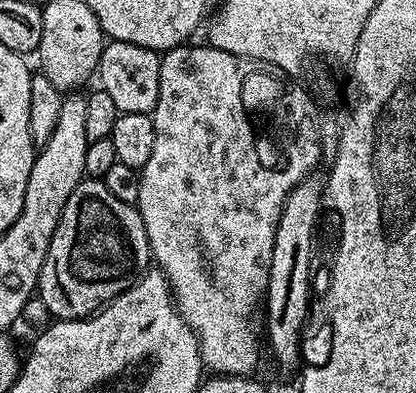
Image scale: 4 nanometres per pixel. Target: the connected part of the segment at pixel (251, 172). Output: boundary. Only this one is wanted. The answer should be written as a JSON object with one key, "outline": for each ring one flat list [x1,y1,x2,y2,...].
{"outline":[[204,44,204,46,191,45,175,46,172,50,166,51,159,60,161,64,161,88,157,92,157,104,153,111,157,140,153,143,153,153,149,155,149,160,143,165,139,175,141,192,139,193,137,209,145,224,145,232,149,236,154,265,161,268,163,273,166,274,175,304,179,307,179,314,185,319,187,325,197,332,199,355,204,367,215,376,224,374,247,376,252,373,251,369,259,362,259,336,261,340,261,334,260,331,258,334,255,329,258,326,260,329,261,326,261,303,264,301,267,281,269,280,267,265,273,260,273,240,277,232,277,224,281,220,283,205,291,189,298,182,308,177,314,171,311,169,322,160,323,146,321,143,315,142,319,140,308,140,305,144,301,144,298,152,293,155,293,169,290,172,287,174,267,174,267,170,263,170,263,166,259,166,259,162,255,162,255,150,251,150,251,133,247,131,247,122,243,122,243,110,240,109,240,85,244,80,246,70,244,59,210,44]]}

